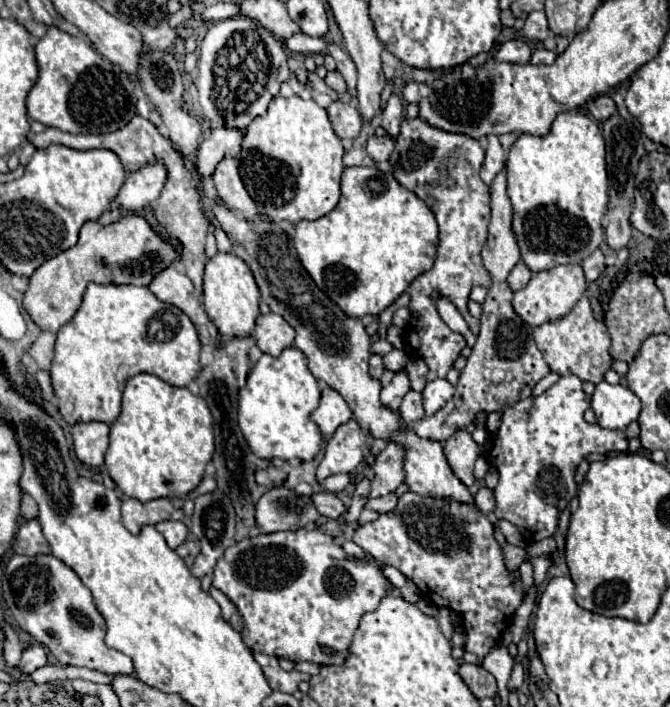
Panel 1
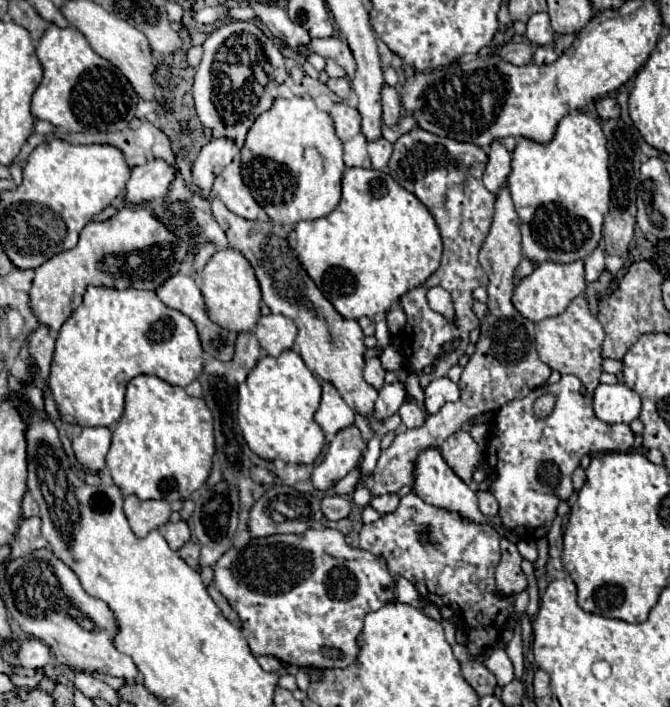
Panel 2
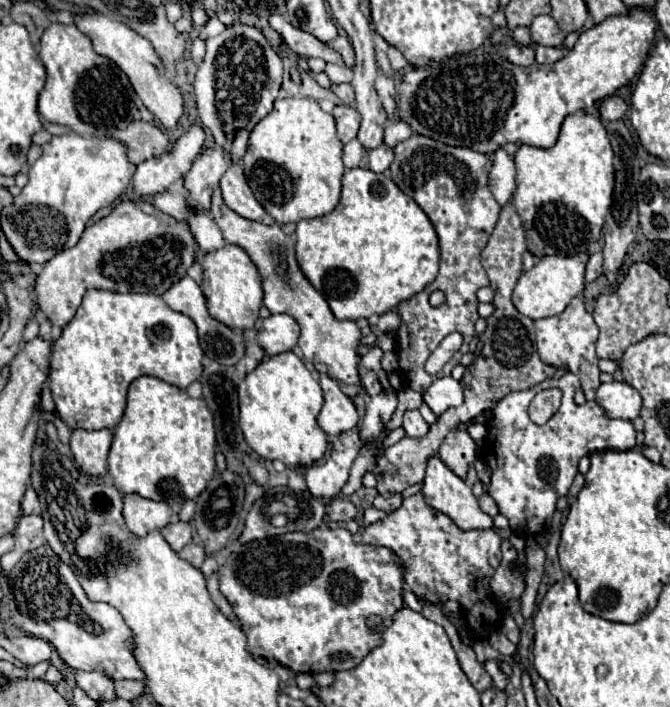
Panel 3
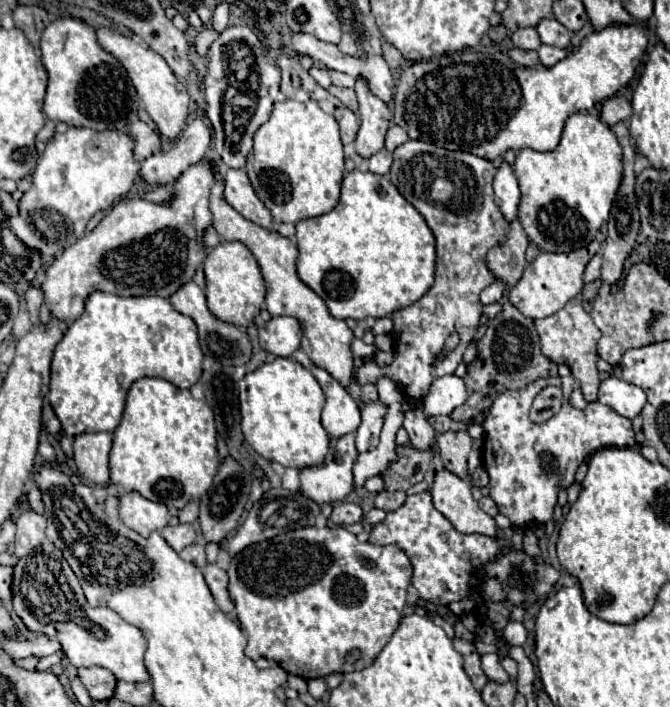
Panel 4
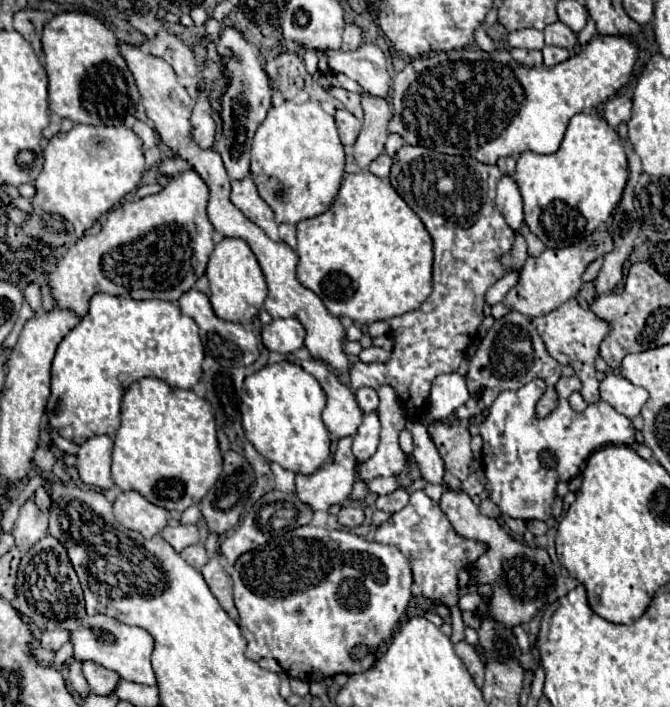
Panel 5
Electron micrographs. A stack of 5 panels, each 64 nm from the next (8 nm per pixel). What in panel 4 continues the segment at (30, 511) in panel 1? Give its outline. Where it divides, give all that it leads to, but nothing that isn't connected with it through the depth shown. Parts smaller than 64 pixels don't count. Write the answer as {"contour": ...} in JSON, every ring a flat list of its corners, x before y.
{"contour":[[32,484,30,488,28,488,28,504,30,504,30,508,34,510,34,512,44,512,44,504,42,504,42,492,40,492,40,488,36,486,36,484]]}

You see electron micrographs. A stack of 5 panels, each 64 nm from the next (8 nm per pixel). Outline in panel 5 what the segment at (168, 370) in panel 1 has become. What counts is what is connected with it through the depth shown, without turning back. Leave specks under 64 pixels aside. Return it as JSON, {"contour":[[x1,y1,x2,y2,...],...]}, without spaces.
{"contour":[[96,294,92,296,90,300,90,312,80,320,80,324,76,324,66,336,64,340,60,342,58,350,56,350,56,356,54,356,54,362,52,362,52,394,48,398,48,404,46,404,46,414,48,414,48,426,60,434,62,438,74,442,74,444,84,444,86,440,94,438,94,436,100,436,100,434,106,434,106,436,114,436,116,430,120,428,120,400,126,392,126,388,140,380,140,378,160,378,164,380,170,388,182,388,182,390,190,390,202,376,202,360,204,360,204,348,202,348,202,342,198,338,198,324,186,316,178,304,174,302,164,302,164,300,132,300,132,298,114,298,114,296,108,296,108,294]]}

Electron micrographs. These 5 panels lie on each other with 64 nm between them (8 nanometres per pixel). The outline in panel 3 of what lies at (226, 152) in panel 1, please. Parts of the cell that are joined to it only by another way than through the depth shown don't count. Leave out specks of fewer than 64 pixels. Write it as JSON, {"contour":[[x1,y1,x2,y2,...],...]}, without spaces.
{"contour":[[214,148,210,152,202,152,190,172,184,176,184,186,188,190,188,206,196,212,208,212,210,210,210,196,214,186,218,186,222,174,228,168,228,158,220,148]]}

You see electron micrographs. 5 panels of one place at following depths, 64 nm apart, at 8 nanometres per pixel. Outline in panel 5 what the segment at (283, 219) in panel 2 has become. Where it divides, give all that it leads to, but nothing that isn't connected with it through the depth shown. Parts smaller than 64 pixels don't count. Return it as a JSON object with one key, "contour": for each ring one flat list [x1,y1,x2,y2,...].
{"contour":[[284,102,280,106,270,108,266,120,256,130,252,142,252,162,250,162,252,180,258,188,262,200,274,210,278,224,298,224,300,220,314,218,326,212,340,188,344,176,344,148,338,138,338,130,334,118,322,110,316,102]]}

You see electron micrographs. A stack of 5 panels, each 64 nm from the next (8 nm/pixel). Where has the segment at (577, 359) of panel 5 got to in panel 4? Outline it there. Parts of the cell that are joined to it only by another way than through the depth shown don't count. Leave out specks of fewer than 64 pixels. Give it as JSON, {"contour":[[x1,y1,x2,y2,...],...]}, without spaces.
{"contour":[[576,296,556,314,534,320,534,326,538,330,544,356,554,360,556,364,566,364,572,370,572,374,580,380,582,394,584,394,586,402,596,402,598,400,598,386,600,386,600,378,598,378,598,370,596,370,596,360,598,360,596,344,598,344,602,332,592,322,592,316,582,308,582,298]]}

